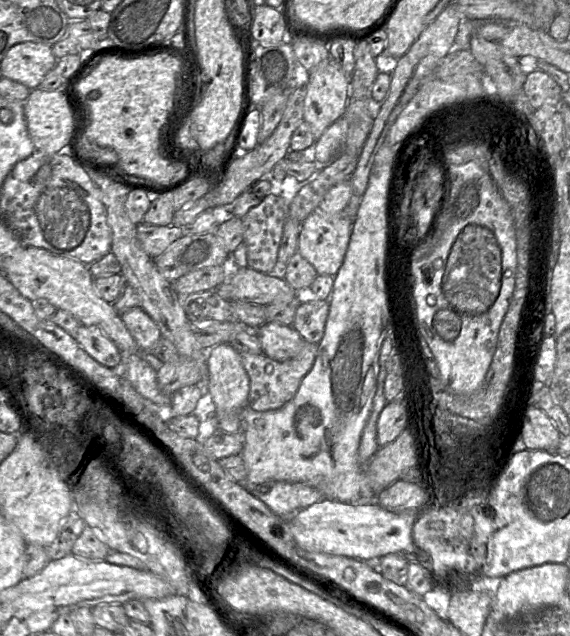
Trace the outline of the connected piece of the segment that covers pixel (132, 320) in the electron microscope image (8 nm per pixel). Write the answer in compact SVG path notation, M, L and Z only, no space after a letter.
M141 307L124 312L120 315L120 318L141 352L150 351L162 337L158 326Z

